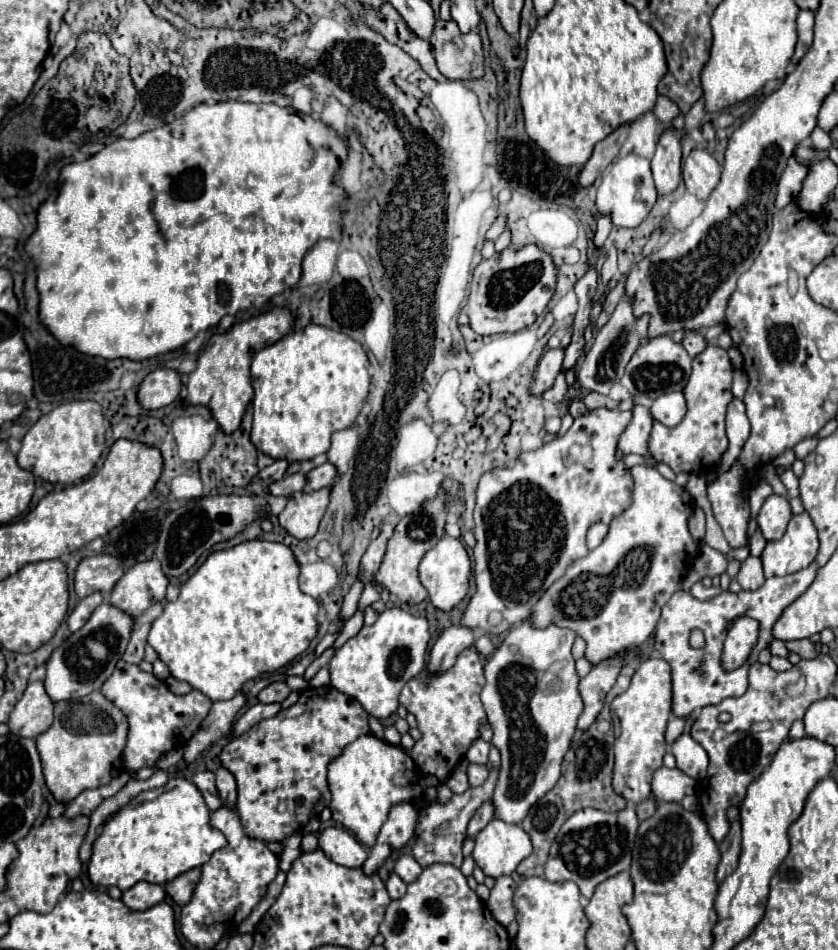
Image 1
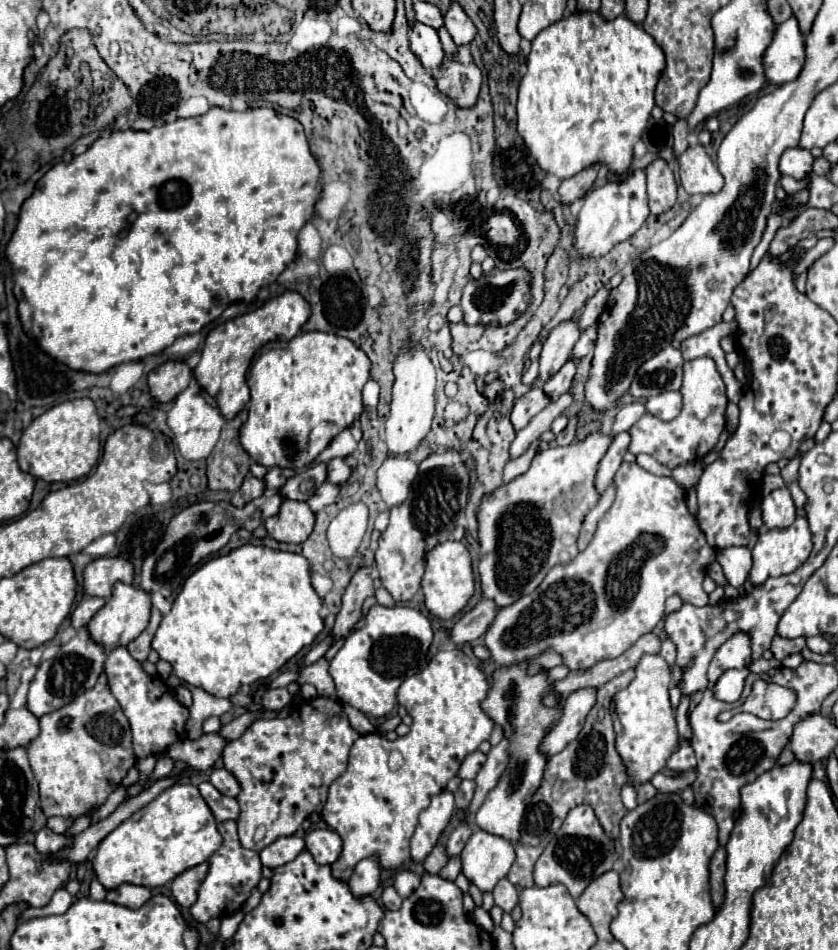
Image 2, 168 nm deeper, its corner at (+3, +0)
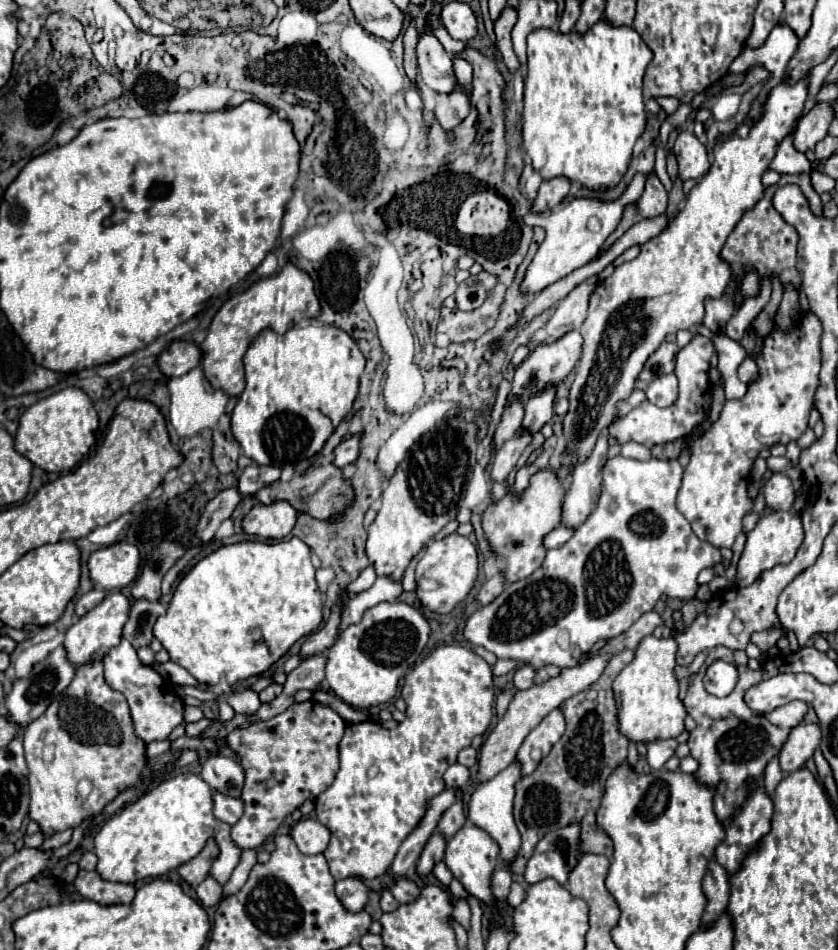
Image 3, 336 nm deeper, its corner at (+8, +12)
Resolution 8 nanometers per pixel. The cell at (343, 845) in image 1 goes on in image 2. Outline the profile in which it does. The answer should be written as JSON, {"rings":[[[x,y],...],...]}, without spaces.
{"rings":[[[313,830],[305,836],[305,850],[317,864],[333,864],[341,854],[341,838],[333,830]]]}

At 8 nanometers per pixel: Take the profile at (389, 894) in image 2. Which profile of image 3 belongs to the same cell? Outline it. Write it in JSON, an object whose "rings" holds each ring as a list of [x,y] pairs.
{"rings":[[[382,890],[382,894],[380,894],[380,906],[382,906],[384,912],[392,912],[392,910],[398,908],[398,902],[396,902],[396,898],[392,896],[390,890]]]}

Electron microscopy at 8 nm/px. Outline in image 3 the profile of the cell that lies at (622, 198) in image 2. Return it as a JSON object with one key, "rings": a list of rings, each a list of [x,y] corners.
{"rings":[[[636,174],[628,188],[622,192],[620,198],[616,200],[600,200],[600,198],[574,198],[564,206],[554,208],[548,212],[544,230],[546,230],[546,240],[538,248],[532,264],[528,266],[526,278],[522,282],[522,292],[536,294],[544,290],[546,286],[554,284],[556,280],[568,276],[572,270],[588,264],[592,258],[598,256],[598,250],[602,242],[616,230],[616,226],[622,220],[622,214],[628,206],[636,204],[638,198],[644,192],[644,174]]]}

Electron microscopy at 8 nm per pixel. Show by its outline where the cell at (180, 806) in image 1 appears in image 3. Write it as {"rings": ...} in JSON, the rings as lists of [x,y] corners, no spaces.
{"rings":[[[174,774],[174,776],[168,776],[168,778],[164,778],[158,786],[154,786],[154,788],[150,788],[146,794],[142,794],[136,802],[128,804],[124,810],[120,810],[118,814],[114,814],[110,820],[106,820],[106,822],[102,824],[102,828],[100,828],[100,830],[96,832],[96,836],[94,836],[94,854],[98,856],[96,872],[98,872],[104,880],[112,880],[112,882],[138,882],[138,880],[144,880],[144,878],[158,878],[158,876],[162,876],[162,874],[166,874],[166,872],[178,868],[180,864],[192,860],[192,858],[204,848],[206,840],[214,836],[216,824],[218,824],[218,820],[216,820],[214,814],[212,814],[212,788],[210,788],[200,776],[196,776],[196,774]]]}

